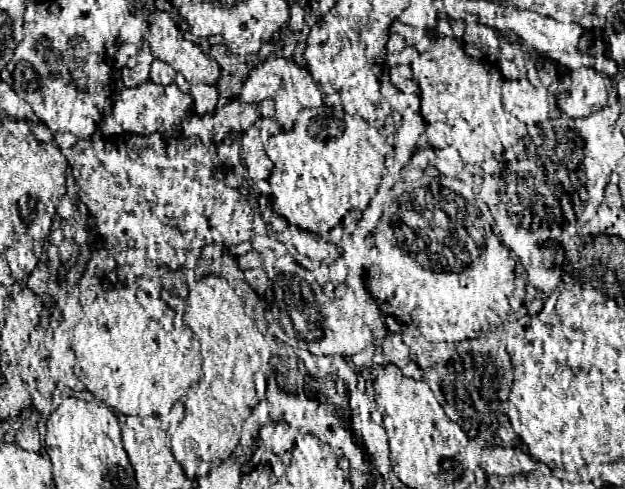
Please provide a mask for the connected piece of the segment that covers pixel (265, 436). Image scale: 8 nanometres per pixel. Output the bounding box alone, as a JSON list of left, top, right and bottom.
[260,423,296,455]

